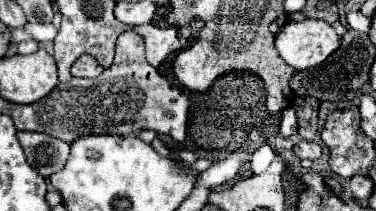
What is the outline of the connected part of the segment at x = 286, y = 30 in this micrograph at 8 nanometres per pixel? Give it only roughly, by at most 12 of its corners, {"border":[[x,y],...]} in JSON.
{"border":[[287,21],[275,37],[287,65],[305,71],[339,47],[327,21]]}

